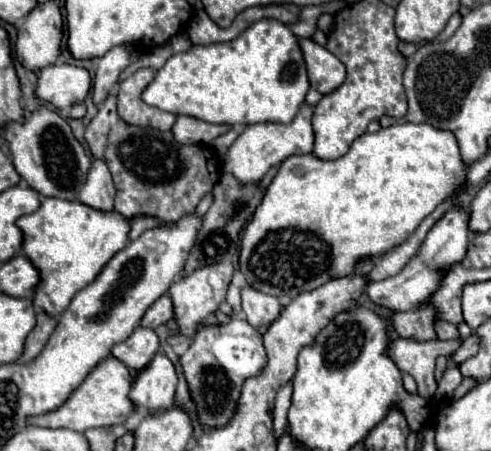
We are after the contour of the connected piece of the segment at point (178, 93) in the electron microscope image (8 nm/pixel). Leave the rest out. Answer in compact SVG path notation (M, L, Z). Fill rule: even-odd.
M262 18L250 24L242 34L230 42L216 44L192 44L186 52L172 54L166 64L156 72L156 78L142 92L142 100L172 114L188 114L210 124L248 126L258 122L288 124L308 93L308 76L304 56L298 44L298 36L282 22L274 18Z

